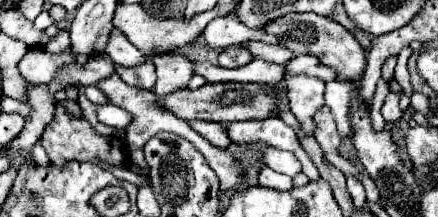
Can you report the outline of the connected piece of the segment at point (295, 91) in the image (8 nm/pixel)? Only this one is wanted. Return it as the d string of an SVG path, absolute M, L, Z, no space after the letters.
M285 74L285 90L291 104L291 112L303 124L303 130L313 132L313 114L323 106L325 82L305 74Z

